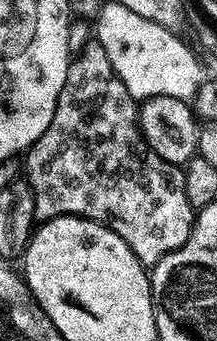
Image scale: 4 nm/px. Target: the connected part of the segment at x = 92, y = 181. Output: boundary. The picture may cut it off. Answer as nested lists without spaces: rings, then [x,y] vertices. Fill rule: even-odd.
[[[96,41],[83,44],[81,52],[70,58],[67,81],[55,105],[55,117],[51,117],[51,125],[47,125],[43,137],[39,137],[24,156],[23,171],[29,174],[27,182],[33,190],[34,220],[80,215],[83,219],[101,223],[123,237],[127,249],[135,253],[146,269],[152,269],[164,255],[179,249],[179,245],[187,241],[193,228],[195,209],[191,201],[187,201],[184,170],[150,151],[145,143],[138,125],[138,108],[138,100],[127,93],[127,85],[123,85],[107,58],[107,49]]]

